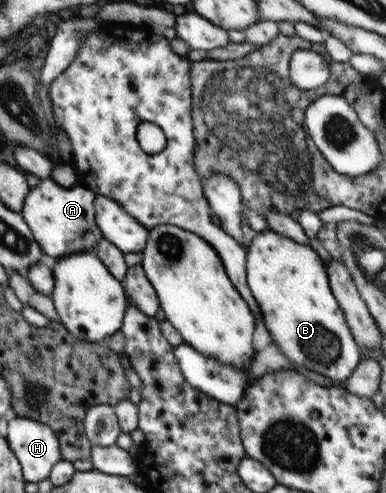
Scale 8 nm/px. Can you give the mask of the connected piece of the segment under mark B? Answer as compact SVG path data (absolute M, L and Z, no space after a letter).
M270 229L260 234L247 247L247 284L257 301L261 318L273 341L290 361L310 371L330 377L340 383L346 381L362 360L359 347L350 333L342 308L332 293L326 263L310 246L298 244Z

